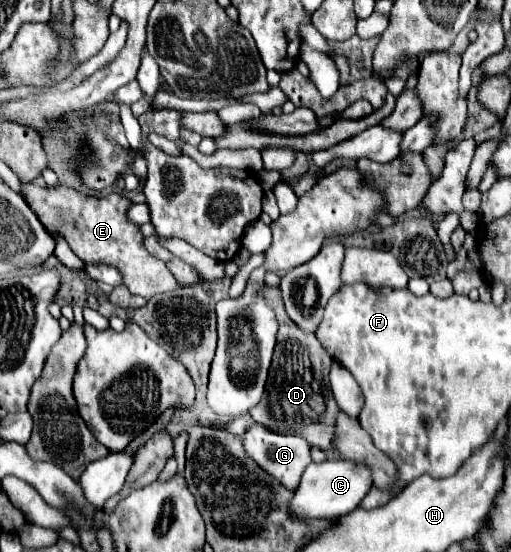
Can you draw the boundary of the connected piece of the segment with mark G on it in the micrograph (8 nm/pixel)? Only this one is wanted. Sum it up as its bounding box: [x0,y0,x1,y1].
[241,423,311,489]

